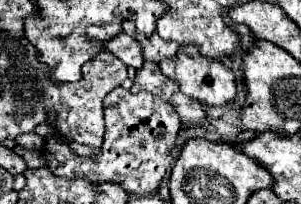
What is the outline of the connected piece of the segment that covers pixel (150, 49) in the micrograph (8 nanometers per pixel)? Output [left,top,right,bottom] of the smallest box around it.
[124,23,180,65]

